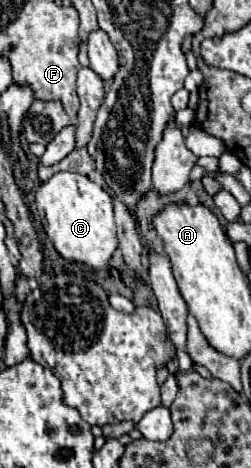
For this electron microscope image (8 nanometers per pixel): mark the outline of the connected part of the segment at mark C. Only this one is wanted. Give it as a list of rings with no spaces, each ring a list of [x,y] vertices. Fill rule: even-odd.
[[[61,171],[39,185],[35,191],[35,205],[47,237],[63,259],[85,263],[91,269],[107,267],[117,249],[117,231],[113,221],[113,199],[103,187],[85,175]]]

